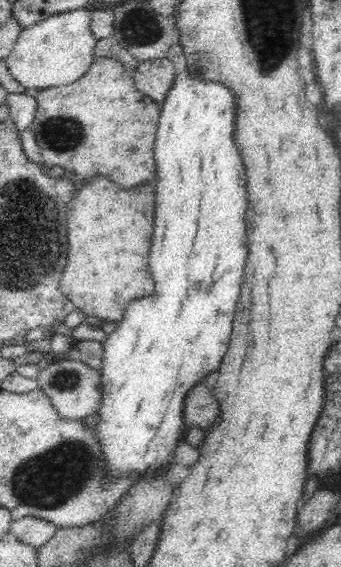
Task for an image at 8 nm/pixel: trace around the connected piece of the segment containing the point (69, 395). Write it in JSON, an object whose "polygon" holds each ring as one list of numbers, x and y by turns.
{"polygon":[[51,359,37,375,37,388,50,399,53,409,62,420,83,420,94,414,101,403,101,375,86,363,70,359]]}

